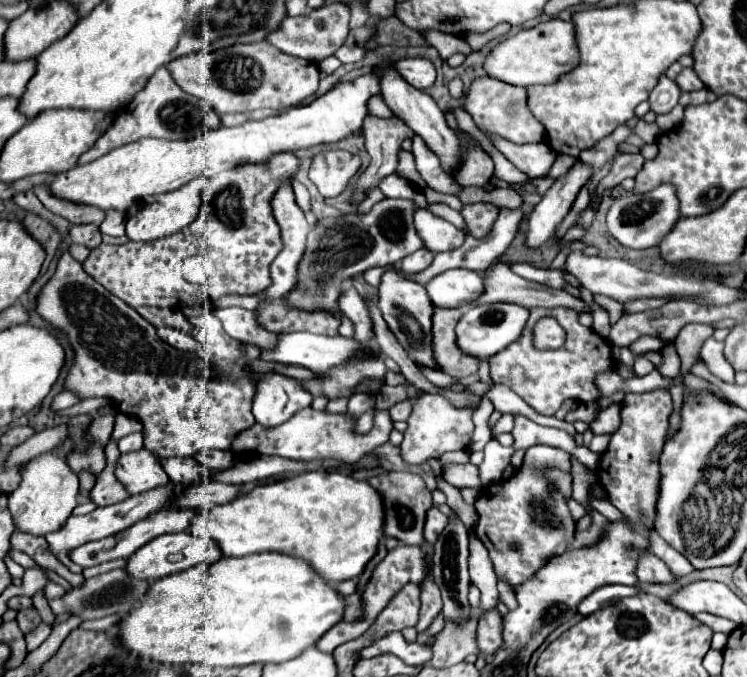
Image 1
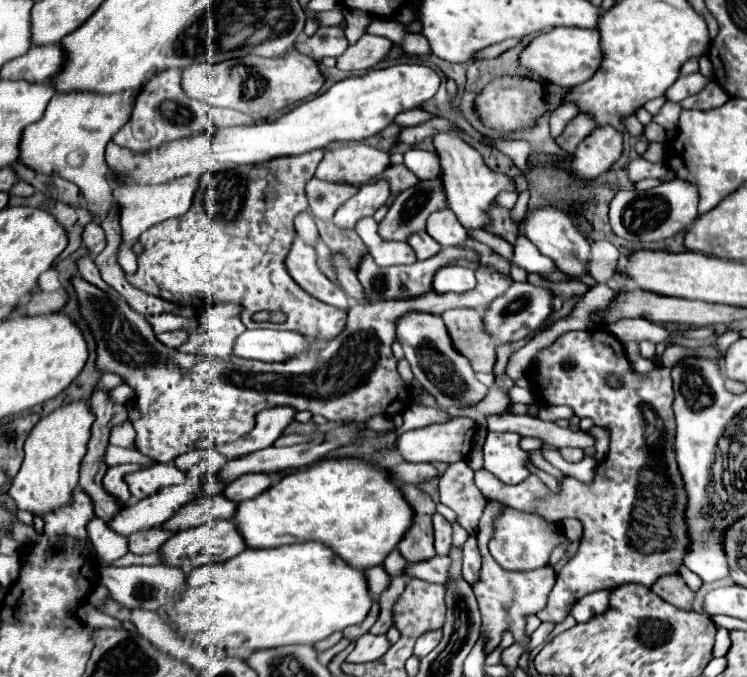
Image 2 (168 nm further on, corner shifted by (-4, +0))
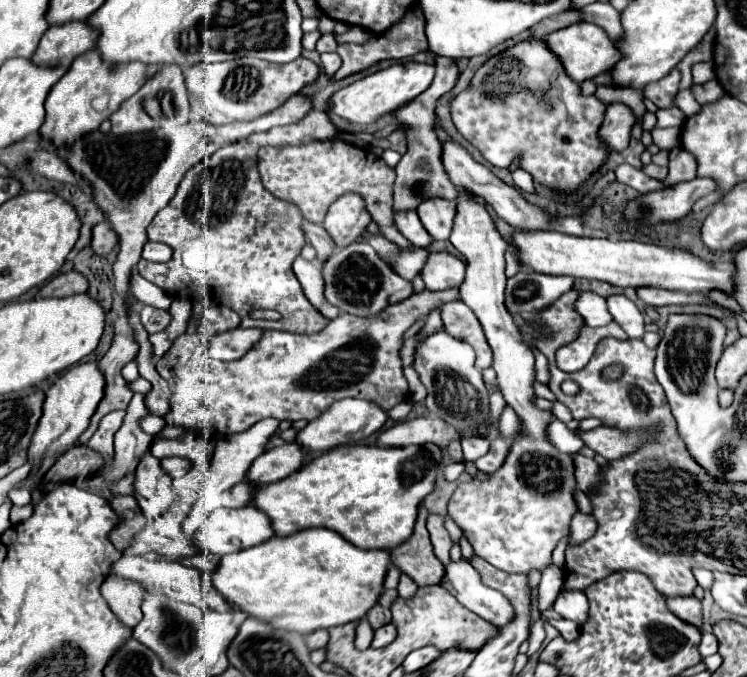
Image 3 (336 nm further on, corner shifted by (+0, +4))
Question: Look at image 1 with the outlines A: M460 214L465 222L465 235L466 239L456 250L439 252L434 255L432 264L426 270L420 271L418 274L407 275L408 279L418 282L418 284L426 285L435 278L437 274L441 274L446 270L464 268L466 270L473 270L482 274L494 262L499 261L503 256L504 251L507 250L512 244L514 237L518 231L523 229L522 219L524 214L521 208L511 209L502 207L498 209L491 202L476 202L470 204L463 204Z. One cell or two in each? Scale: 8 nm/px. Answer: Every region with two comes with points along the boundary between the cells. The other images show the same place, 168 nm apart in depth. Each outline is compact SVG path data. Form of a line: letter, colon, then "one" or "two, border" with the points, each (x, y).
A: two, border (499, 209), (497, 217), (486, 235), (478, 238), (466, 235)

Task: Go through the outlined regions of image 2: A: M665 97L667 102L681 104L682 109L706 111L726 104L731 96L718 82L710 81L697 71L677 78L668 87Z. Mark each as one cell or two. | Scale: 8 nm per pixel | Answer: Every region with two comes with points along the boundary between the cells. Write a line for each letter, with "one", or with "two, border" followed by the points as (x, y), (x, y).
A: two, border (710, 81), (699, 91), (686, 97), (679, 103)

